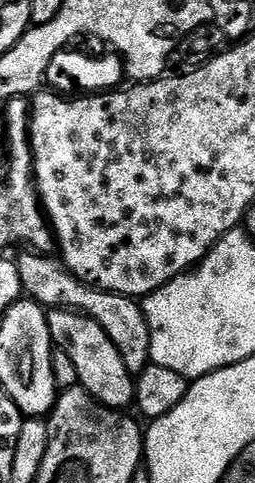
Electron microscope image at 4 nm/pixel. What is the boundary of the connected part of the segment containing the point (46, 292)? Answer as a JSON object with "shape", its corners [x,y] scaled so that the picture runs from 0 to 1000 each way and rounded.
{"shape":[[[122,518],[63,538],[78,582],[94,594],[90,611],[176,642],[294,642],[349,654],[447,708],[447,725],[478,741],[494,766],[525,783],[573,766],[596,743],[588,733],[588,683],[565,656],[561,636],[514,613],[471,613],[459,605],[396,605],[357,588],[325,588],[302,571],[247,553],[231,536],[188,526],[145,526]]]}

